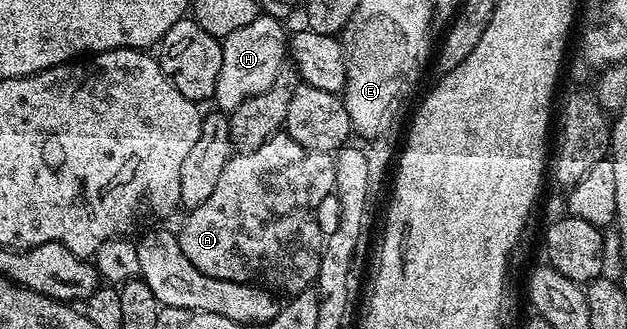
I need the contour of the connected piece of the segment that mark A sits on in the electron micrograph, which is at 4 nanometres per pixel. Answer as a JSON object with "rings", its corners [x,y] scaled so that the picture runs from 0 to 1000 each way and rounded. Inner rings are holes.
{"rings":[[[443,398],[421,429],[413,447],[378,459],[367,474],[364,495],[356,508],[356,532],[349,532],[349,556],[343,556],[343,581],[337,581],[337,596],[324,605],[317,629],[311,629],[300,650],[301,663],[295,672],[295,687],[285,696],[285,729],[292,775],[321,830],[337,836],[343,848],[362,848],[364,854],[388,854],[392,860],[410,860],[416,854],[442,854],[445,875],[455,897],[482,891],[483,881],[494,875],[506,851],[506,824],[512,796],[512,763],[515,754],[515,705],[512,708],[512,672],[506,663],[506,644],[512,635],[512,620],[518,608],[526,608],[528,590],[534,574],[534,489],[526,468],[496,459],[477,435],[470,435],[459,404]]]}

